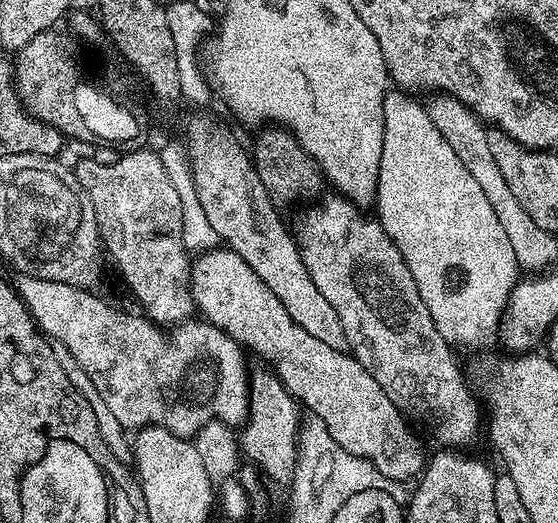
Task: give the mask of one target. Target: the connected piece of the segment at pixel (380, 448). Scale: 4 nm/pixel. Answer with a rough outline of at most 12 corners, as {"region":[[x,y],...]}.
{"region":[[231,249],[187,272],[202,317],[313,404],[343,450],[408,481],[410,421],[352,354],[307,334]]}

